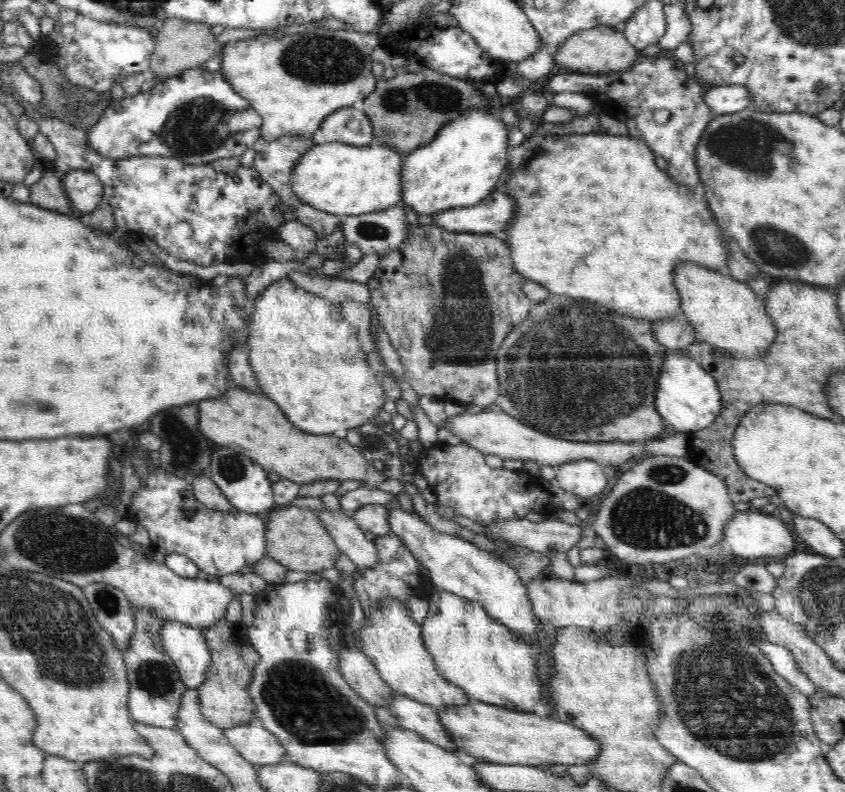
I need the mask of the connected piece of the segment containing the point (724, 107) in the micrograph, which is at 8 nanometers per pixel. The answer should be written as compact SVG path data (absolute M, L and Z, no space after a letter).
M726 84L712 87L704 96L704 101L712 109L712 118L718 115L740 112L752 102L752 94L741 84Z

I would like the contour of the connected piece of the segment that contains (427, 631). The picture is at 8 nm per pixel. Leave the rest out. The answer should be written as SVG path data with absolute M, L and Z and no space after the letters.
M436 589L436 592L430 596L430 607L424 622L422 625L422 642L426 647L426 650L430 655L432 655L432 660L434 665L439 671L439 674L444 677L447 681L450 681L452 684L455 684L464 691L467 696L473 702L482 702L488 704L494 704L499 707L504 707L506 709L514 709L515 711L532 711L536 704L540 704L540 698L542 698L541 682L539 682L537 670L536 670L536 660L538 660L538 654L543 652L538 644L528 644L524 642L524 639L521 636L514 634L509 628L506 628L503 624L500 624L498 621L492 619L488 616L488 613L484 611L484 608L474 601L468 600L462 596L455 595L452 592L448 592L442 589Z

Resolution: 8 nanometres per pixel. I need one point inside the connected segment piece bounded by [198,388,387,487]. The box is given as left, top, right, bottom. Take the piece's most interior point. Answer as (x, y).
(249, 422)

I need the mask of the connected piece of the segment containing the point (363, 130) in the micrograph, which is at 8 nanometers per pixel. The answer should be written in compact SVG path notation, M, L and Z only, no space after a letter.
M360 105L344 107L326 116L321 128L313 135L315 144L337 142L352 146L368 146L374 134L368 115Z

